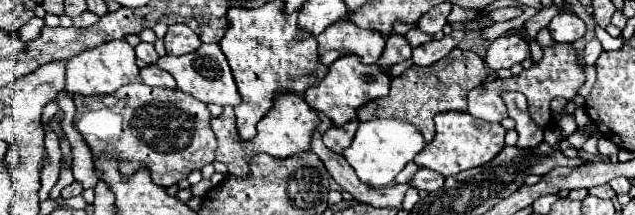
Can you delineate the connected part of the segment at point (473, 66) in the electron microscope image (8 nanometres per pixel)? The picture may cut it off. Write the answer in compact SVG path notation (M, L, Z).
M455 48L453 52L449 52L449 56L445 56L433 66L425 66L425 68L411 66L401 76L391 78L391 94L359 108L357 110L359 120L369 120L375 116L397 116L417 124L417 128L421 128L425 136L425 142L431 142L435 138L433 116L439 112L451 112L451 110L465 112L469 90L485 82L487 76L489 76L489 68L485 68L485 62L481 56L477 56L475 52L465 52Z

